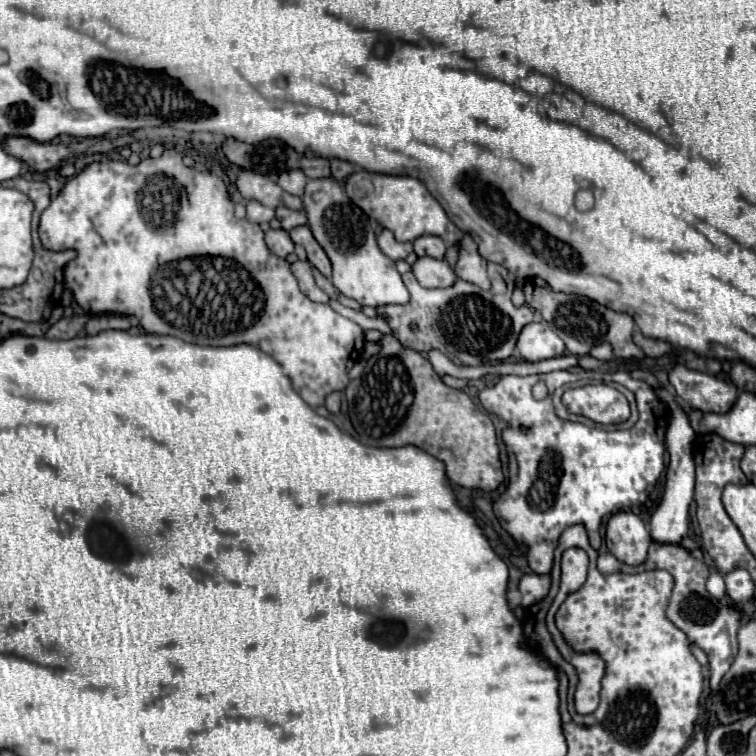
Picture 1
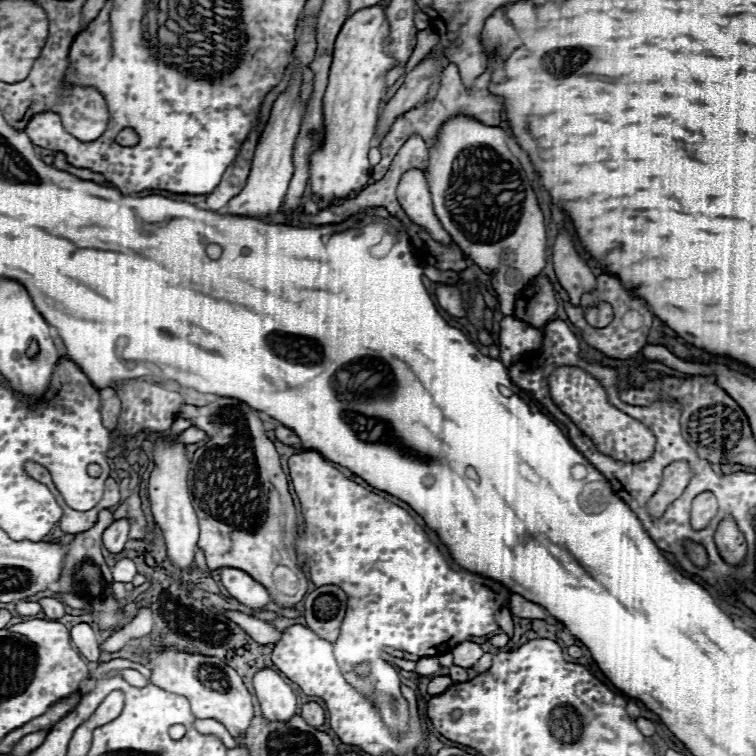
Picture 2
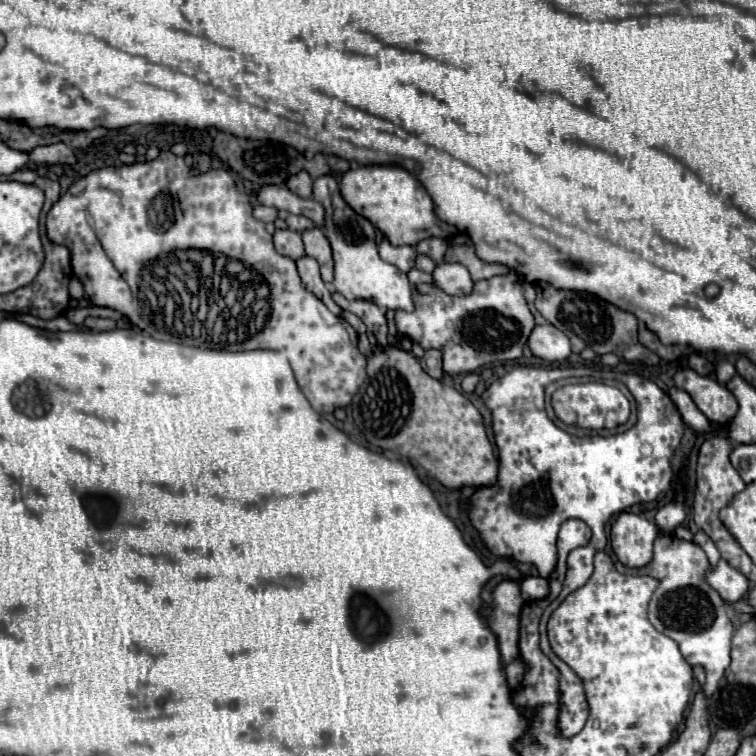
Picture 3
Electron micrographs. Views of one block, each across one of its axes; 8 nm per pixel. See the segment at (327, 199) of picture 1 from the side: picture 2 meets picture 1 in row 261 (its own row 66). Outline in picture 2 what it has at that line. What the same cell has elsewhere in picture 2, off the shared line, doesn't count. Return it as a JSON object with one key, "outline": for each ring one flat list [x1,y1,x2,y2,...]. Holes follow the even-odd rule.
{"outline":[[380,6,364,8,352,14,334,44,328,86,322,100,324,110,324,142,310,154,310,192,320,202,344,200,352,192,366,188,370,178,368,150,374,136,380,98,386,90,384,76,394,66,394,58,384,54,384,40,390,28]]}

